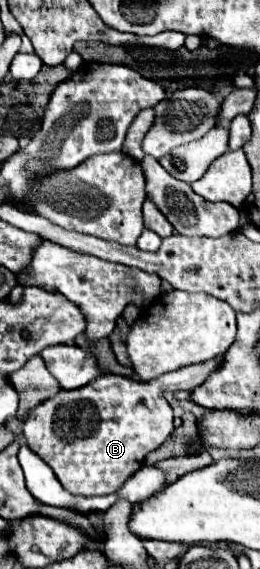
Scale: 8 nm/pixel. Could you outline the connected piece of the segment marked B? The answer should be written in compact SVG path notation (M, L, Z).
M220 358L184 366L152 382L102 374L82 388L60 390L28 414L24 422L28 448L54 470L60 484L72 494L106 496L106 492L118 492L142 467L136 462L144 462L146 454L164 444L174 430L173 411L164 392L193 390L208 378L218 362Z

